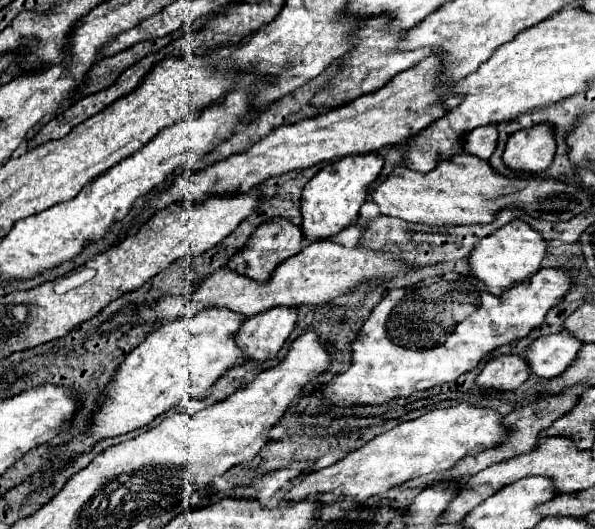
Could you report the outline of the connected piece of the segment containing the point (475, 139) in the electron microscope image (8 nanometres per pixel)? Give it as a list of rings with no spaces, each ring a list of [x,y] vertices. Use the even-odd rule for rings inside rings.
[[[479,126],[473,132],[467,134],[463,148],[481,158],[481,160],[489,160],[491,154],[495,152],[497,146],[497,126]]]

